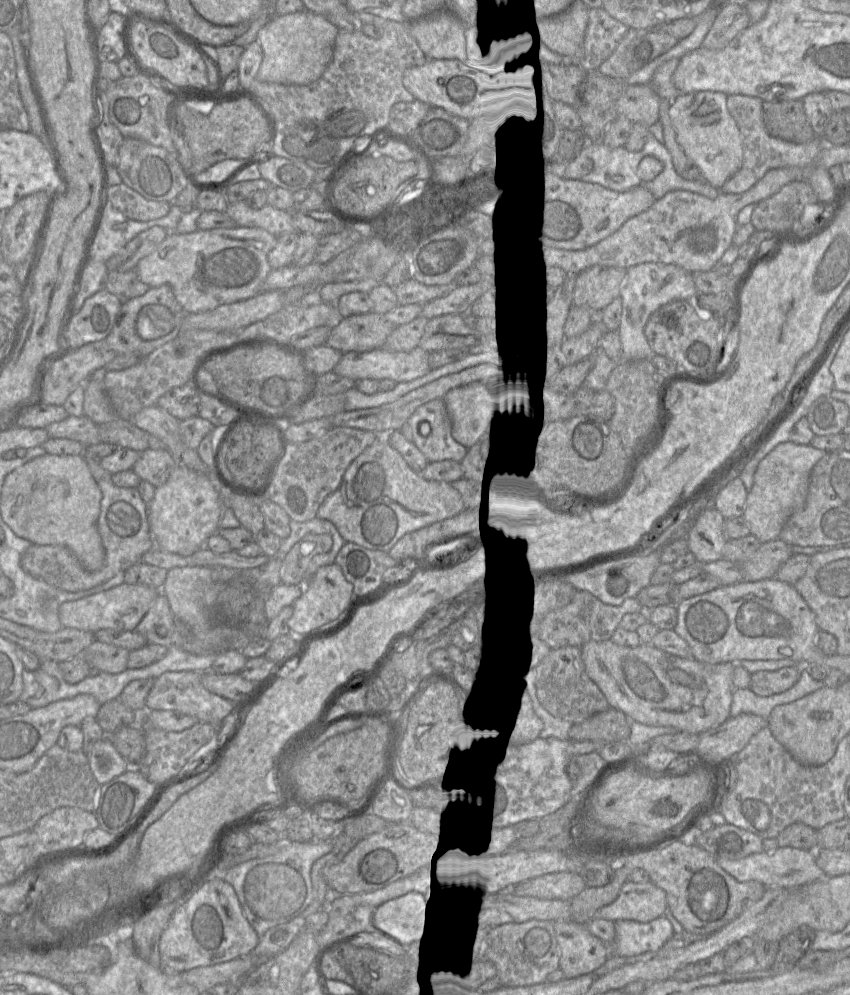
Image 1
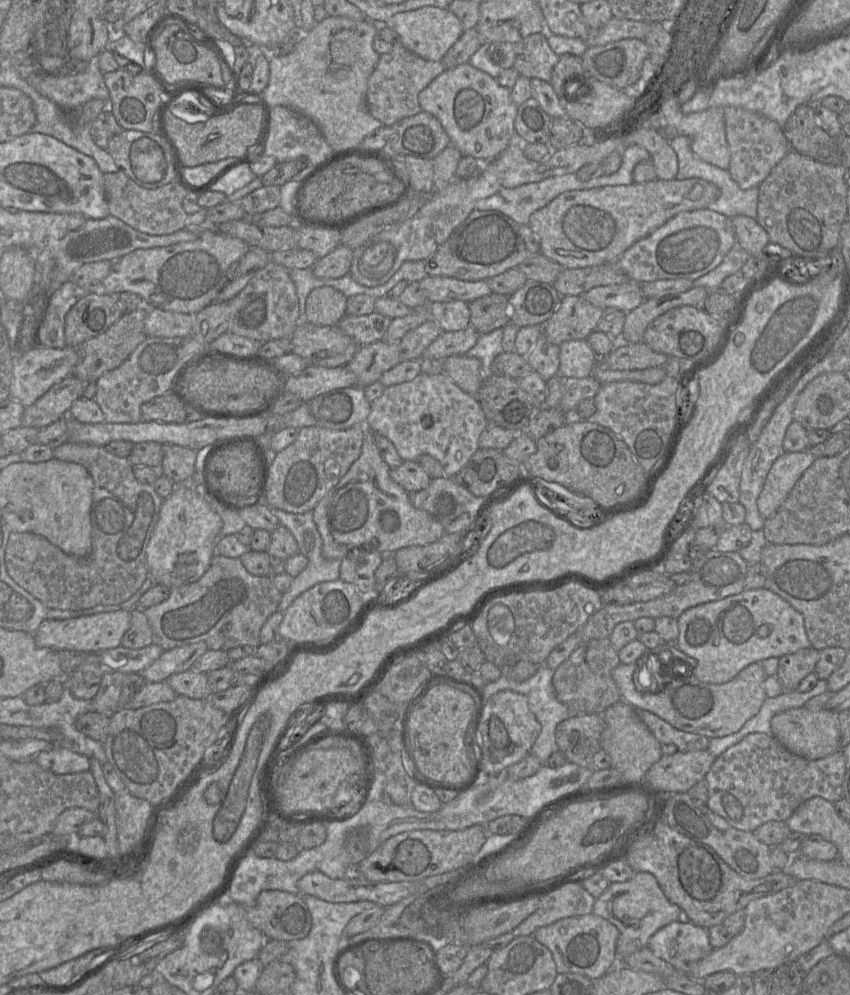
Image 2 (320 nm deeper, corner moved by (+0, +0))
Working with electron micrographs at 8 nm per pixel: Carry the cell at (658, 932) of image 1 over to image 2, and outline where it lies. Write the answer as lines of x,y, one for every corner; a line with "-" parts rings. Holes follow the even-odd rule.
678,920
656,931
647,946
656,957
686,974
690,963
704,958
713,950
707,929

